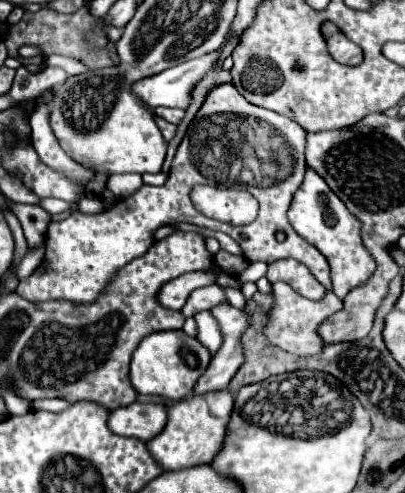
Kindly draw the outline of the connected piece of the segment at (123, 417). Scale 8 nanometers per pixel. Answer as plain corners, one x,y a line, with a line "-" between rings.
133,403
119,407
109,415
109,429
123,437
149,441
157,437
167,423
167,405
163,403

